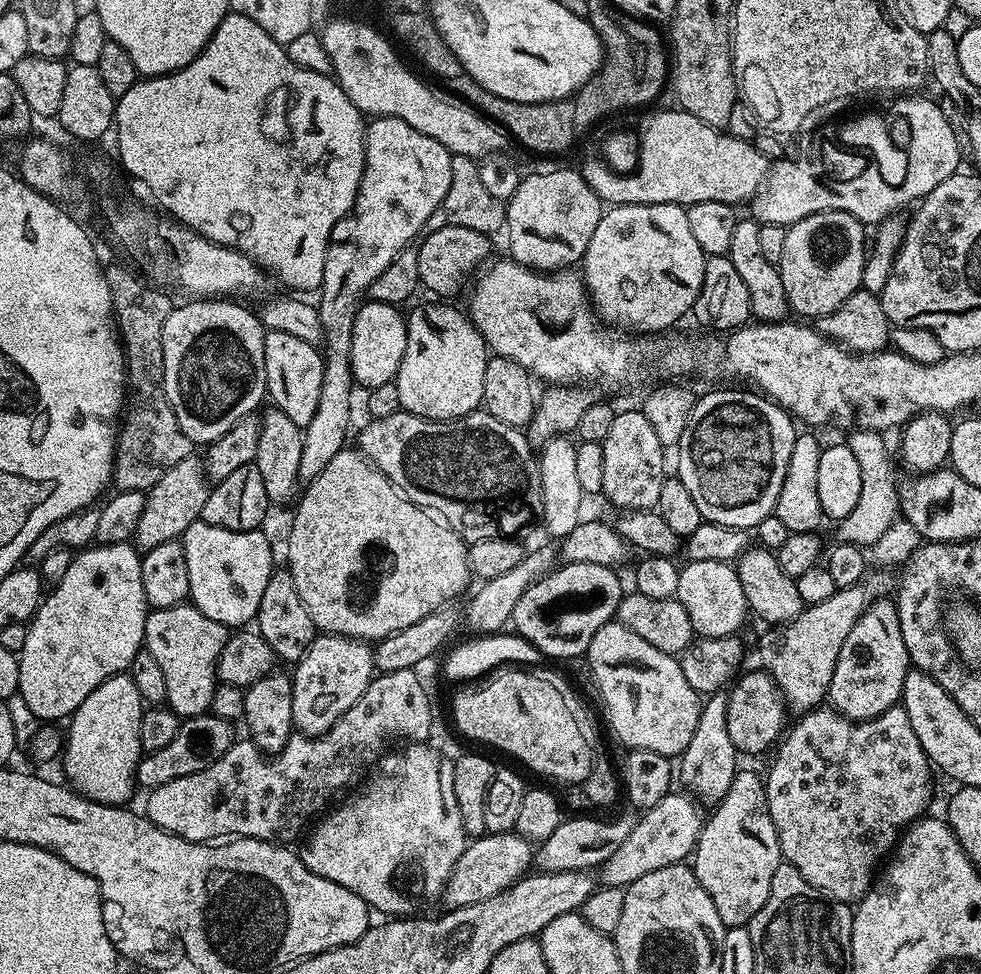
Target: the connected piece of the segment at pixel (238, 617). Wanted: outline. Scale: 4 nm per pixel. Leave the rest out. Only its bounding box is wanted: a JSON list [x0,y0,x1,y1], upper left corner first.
[182,519,274,630]

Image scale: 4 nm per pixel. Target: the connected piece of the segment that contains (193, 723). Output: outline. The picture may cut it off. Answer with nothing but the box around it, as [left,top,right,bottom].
[136,711,238,790]

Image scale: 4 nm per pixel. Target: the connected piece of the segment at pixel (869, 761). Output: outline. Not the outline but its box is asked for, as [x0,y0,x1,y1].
[764,706,934,902]

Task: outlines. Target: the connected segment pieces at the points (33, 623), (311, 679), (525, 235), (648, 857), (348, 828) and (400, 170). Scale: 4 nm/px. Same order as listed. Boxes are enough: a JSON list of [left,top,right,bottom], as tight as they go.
[[18,543,150,722],[291,635,374,736],[506,168,602,272],[602,791,706,888],[298,742,466,918],[301,116,452,477]]

